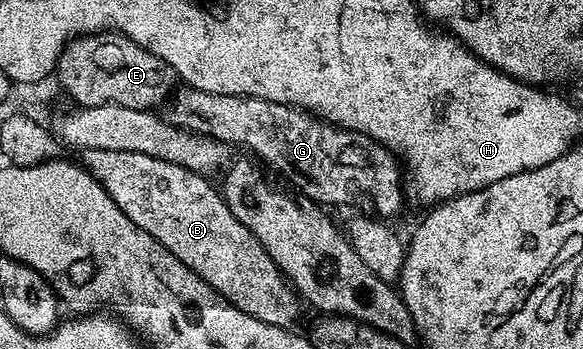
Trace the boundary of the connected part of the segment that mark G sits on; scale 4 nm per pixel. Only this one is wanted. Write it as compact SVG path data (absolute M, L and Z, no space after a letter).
M182 88L173 95L169 106L168 120L171 124L179 126L182 130L191 130L193 134L214 138L231 148L243 146L244 149L251 150L256 157L263 158L276 173L283 174L295 186L293 189L301 197L309 198L311 203L321 204L326 208L342 206L345 202L352 201L354 194L359 194L370 201L371 208L375 210L373 213L379 219L390 220L393 214L398 214L402 210L404 174L400 169L399 159L395 158L392 151L360 132L333 126L330 122L317 118L315 114L300 109L299 106L269 102L260 96L213 94Z

